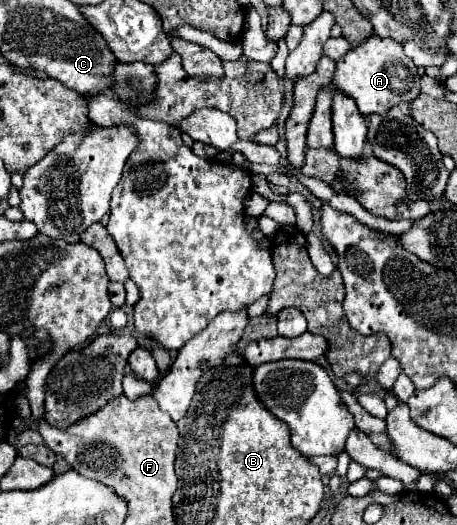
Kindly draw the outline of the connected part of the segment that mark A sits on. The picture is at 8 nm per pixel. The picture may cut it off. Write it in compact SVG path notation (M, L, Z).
M372 35L362 45L348 51L336 63L332 87L350 95L356 101L362 115L370 115L370 113L382 115L394 105L398 105L400 101L410 103L412 99L416 99L420 93L420 79L416 73L416 65L412 63L410 57L404 55L400 43Z

